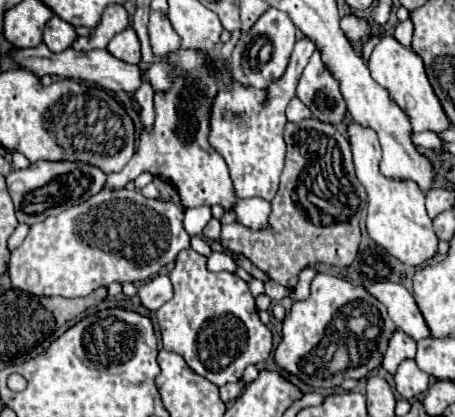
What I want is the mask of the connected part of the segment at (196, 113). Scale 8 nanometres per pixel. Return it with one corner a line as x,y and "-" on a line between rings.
177,49
163,57
163,61
173,61
173,65
177,65
177,77
173,77
173,85
165,93
155,93
153,129
141,129
133,159
119,173
111,173
105,187
125,187
129,181
135,181
141,173
149,171
175,185
183,207
217,203
225,209
237,209
235,215
239,223
251,229
261,229
267,225
271,205
259,197
237,199
233,195
225,159
209,145
209,109
213,107
213,97
219,93
219,85
213,81
213,73
205,69
205,57
211,55
197,53
197,49

